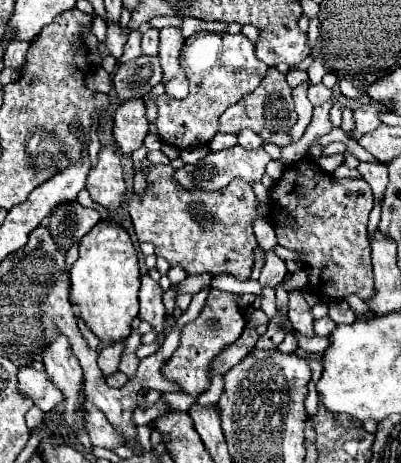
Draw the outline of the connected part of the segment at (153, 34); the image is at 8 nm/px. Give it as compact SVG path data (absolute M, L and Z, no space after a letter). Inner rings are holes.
M150 29L142 35L142 55L156 55L158 53L158 31Z

